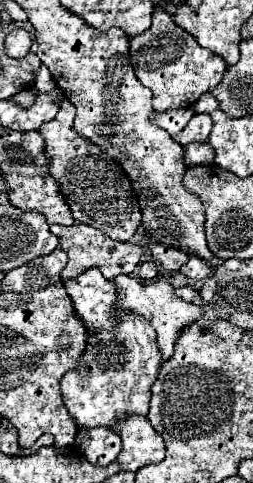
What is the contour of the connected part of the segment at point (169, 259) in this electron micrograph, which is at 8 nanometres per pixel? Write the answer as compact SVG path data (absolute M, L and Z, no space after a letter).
M150 244L150 252L170 272L178 272L190 258L186 252L170 248L170 246L162 246L162 244Z

